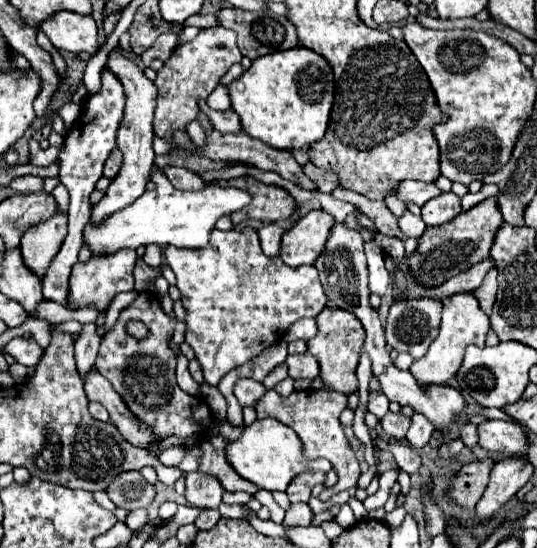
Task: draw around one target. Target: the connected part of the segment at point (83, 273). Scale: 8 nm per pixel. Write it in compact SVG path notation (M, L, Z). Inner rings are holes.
M117 251L113 255L103 255L97 259L89 259L87 263L75 263L71 277L69 277L69 295L67 295L67 309L83 309L93 305L97 313L105 313L113 303L115 295L123 291L133 291L133 267L137 255L135 251Z

